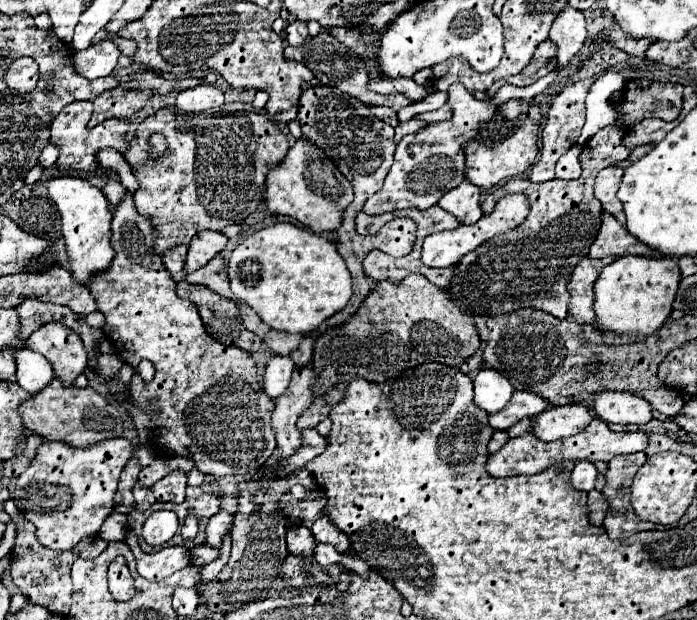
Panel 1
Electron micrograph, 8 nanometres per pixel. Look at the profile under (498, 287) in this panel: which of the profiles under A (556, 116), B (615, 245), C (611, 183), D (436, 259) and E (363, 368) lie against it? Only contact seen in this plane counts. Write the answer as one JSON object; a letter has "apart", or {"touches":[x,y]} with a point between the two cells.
{"A":{"touches":[539,182]},"B":{"touches":[597,234]},"C":{"touches":[593,186]},"D":{"touches":[511,193]},"E":{"touches":[458,304]}}

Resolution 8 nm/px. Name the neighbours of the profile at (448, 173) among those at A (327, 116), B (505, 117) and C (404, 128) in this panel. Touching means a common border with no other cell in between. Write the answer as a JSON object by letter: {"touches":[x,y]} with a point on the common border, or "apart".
{"A":{"touches":[384,178]},"B":{"touches":[471,139]},"C":{"touches":[411,132]}}

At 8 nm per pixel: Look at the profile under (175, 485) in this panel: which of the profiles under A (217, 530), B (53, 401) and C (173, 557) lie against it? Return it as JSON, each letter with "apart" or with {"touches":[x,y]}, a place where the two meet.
{"A":"apart","B":"apart","C":"apart"}

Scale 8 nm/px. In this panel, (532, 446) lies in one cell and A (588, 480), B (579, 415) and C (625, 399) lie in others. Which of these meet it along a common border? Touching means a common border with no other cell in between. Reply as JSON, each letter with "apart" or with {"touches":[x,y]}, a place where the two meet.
{"A":{"touches":[585,459]},"B":{"touches":[562,438]},"C":{"touches":[601,419]}}

